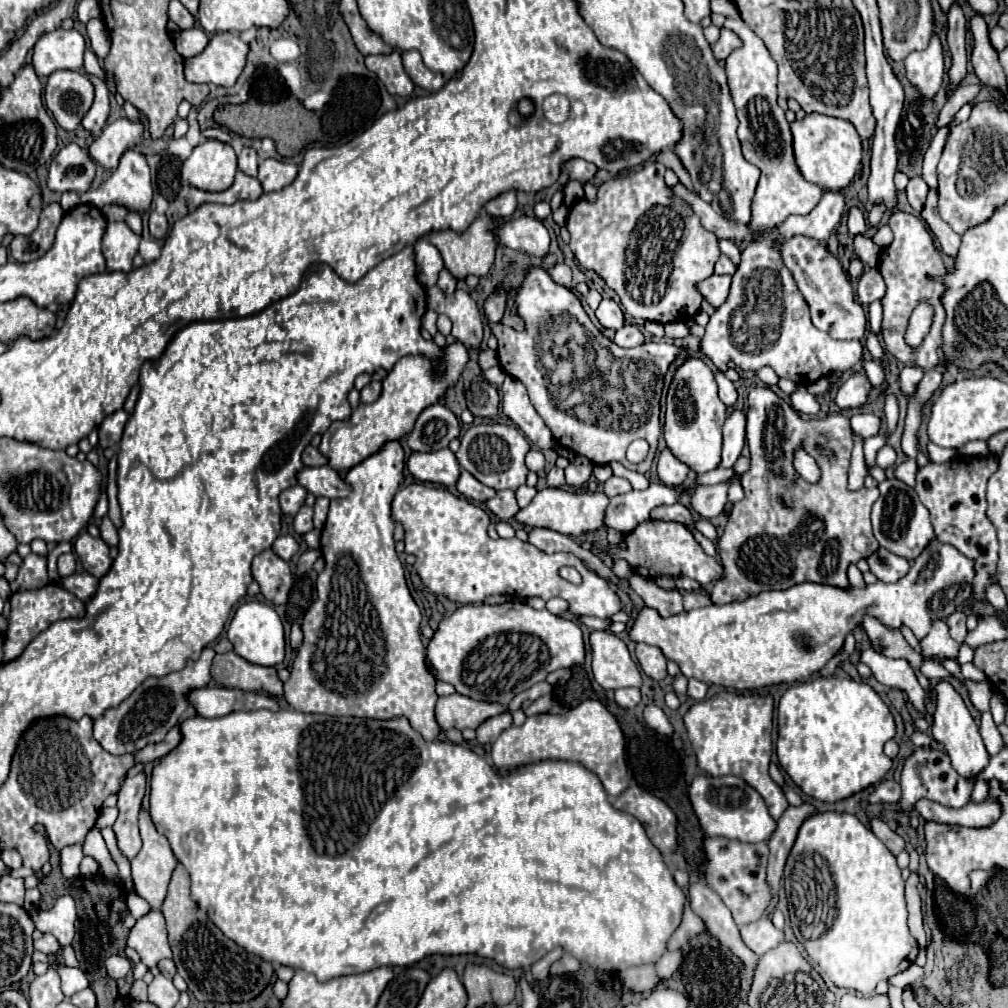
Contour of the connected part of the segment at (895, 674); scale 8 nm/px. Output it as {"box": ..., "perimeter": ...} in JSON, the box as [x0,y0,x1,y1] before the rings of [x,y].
{"box":[860,648,932,722],"perimeter":[[[868,648],[868,650],[860,652],[860,662],[870,666],[874,678],[880,684],[904,690],[908,694],[910,702],[916,706],[916,710],[922,712],[928,722],[932,722],[932,716],[924,710],[924,690],[916,678],[914,666],[908,660],[904,660],[904,658],[892,660],[892,658],[886,658],[884,654]]]}

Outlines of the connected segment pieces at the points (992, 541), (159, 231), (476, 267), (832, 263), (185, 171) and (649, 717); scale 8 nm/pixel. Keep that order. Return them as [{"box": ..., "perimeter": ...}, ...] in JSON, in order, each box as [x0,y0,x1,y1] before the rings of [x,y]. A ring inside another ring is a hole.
[{"box":[916,454,998,600],"perimeter":[[[958,454],[950,462],[936,464],[928,462],[918,468],[916,474],[916,494],[920,502],[930,510],[930,520],[934,534],[942,544],[954,546],[960,554],[974,560],[974,578],[972,578],[972,598],[984,600],[986,588],[998,580],[998,540],[996,530],[990,518],[986,516],[986,482],[998,470],[996,456],[970,458]]]},{"box":[148,212,168,238],"perimeter":[[[150,212],[148,226],[150,226],[150,234],[154,238],[164,238],[168,232],[168,220],[164,214],[158,214],[158,212]]]},{"box":[426,212,496,280],"perimeter":[[[482,212],[482,214],[468,226],[468,230],[462,232],[462,234],[456,234],[456,232],[452,232],[452,230],[446,230],[446,232],[430,232],[426,238],[428,238],[430,244],[434,244],[434,246],[440,250],[446,270],[448,270],[456,280],[464,280],[464,278],[470,276],[470,274],[474,274],[474,276],[484,276],[484,274],[490,270],[490,266],[494,264],[496,242],[494,242],[492,228],[494,228],[492,216],[488,216],[486,212]]]},{"box":[776,236,866,340],"perimeter":[[[792,236],[782,242],[776,242],[776,248],[810,308],[812,324],[836,340],[860,340],[866,332],[864,310],[856,300],[856,294],[842,268],[842,262],[826,248],[826,244],[808,236]]]},{"box":[180,140,236,192],"perimeter":[[[206,140],[192,150],[180,172],[190,186],[218,192],[232,186],[236,170],[236,152],[232,146],[218,140]]]},{"box":[644,704,672,734],"perimeter":[[[648,704],[646,708],[644,708],[644,722],[650,726],[650,728],[654,728],[656,732],[660,732],[660,734],[672,734],[672,724],[668,722],[668,718],[666,718],[666,714],[662,712],[662,708],[658,708],[656,704]]]}]

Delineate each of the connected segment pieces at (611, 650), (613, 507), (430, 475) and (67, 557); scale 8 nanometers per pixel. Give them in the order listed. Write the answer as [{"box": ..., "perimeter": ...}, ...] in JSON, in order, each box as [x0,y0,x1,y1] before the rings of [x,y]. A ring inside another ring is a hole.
[{"box":[590,630,642,690],"perimeter":[[[596,630],[590,634],[590,648],[592,648],[592,672],[596,682],[604,690],[616,690],[642,684],[640,672],[630,658],[626,644],[606,630]]]},{"box":[604,484,688,532],"perimeter":[[[650,484],[646,490],[632,490],[628,494],[614,496],[604,512],[604,522],[608,528],[614,528],[618,532],[630,532],[638,522],[648,520],[650,510],[662,504],[676,504],[680,494],[686,494],[688,488],[682,492],[664,486],[664,484]]]},{"box":[408,448,460,486],"perimeter":[[[448,448],[436,452],[412,452],[408,458],[408,470],[422,482],[442,486],[454,486],[460,476],[460,464]]]},{"box":[58,552,76,576],"perimeter":[[[72,552],[62,554],[58,558],[58,572],[60,572],[60,576],[70,576],[74,570],[76,570],[76,556]]]}]

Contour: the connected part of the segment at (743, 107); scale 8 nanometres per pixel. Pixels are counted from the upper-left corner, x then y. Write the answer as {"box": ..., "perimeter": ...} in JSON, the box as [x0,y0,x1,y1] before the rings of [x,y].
{"box":[724,18,822,230],"perimeter":[[[728,18],[726,24],[734,30],[742,46],[736,48],[724,62],[728,76],[730,96],[738,112],[738,138],[742,142],[742,154],[748,162],[760,168],[762,176],[752,200],[752,230],[768,230],[782,224],[790,214],[808,214],[820,200],[822,188],[806,182],[798,168],[794,166],[792,154],[792,134],[784,110],[776,104],[776,62],[770,58],[764,42],[750,30],[750,26],[740,18]]]}

